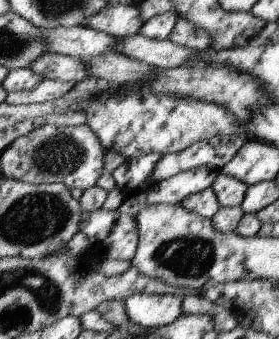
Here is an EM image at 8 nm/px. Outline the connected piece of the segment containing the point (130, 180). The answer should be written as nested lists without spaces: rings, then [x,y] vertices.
[[[148,153],[144,156],[137,156],[137,158],[129,158],[119,164],[111,172],[115,187],[124,194],[139,189],[147,183],[147,178],[151,176],[149,172],[153,170],[153,166],[157,164],[159,158],[161,158],[159,154]]]

